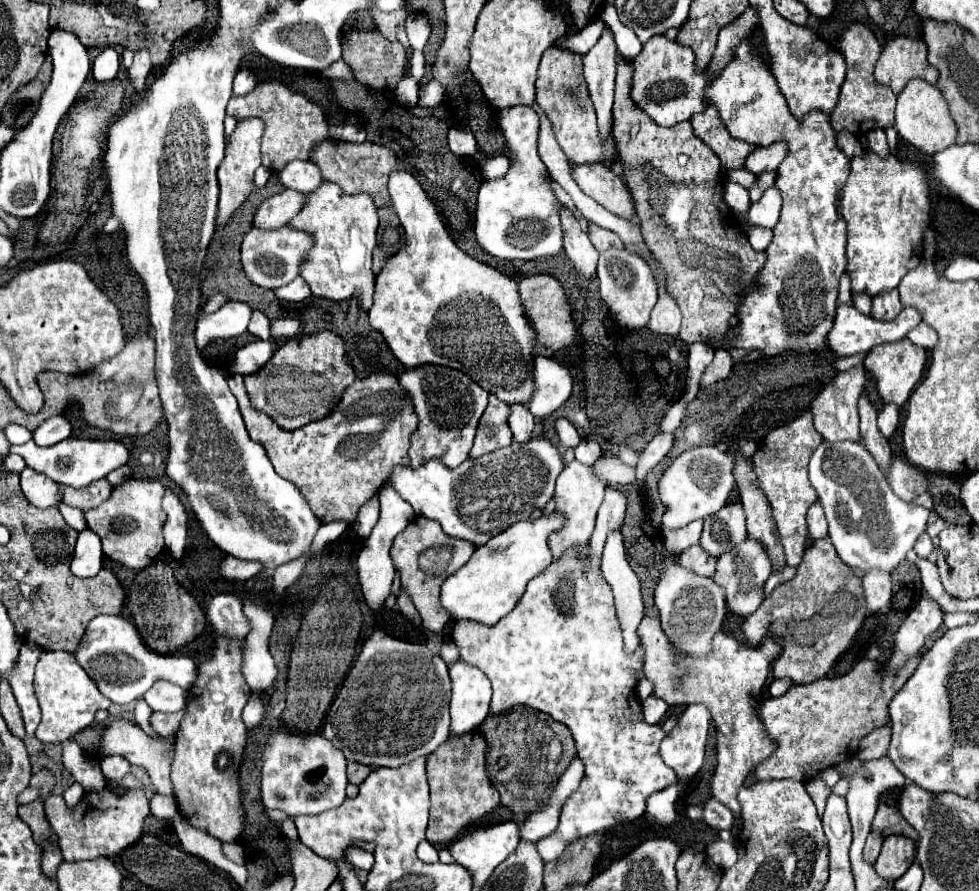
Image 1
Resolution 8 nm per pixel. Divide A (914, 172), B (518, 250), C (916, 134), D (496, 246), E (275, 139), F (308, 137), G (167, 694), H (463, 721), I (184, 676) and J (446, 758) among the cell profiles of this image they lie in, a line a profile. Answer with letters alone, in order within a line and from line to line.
A
B D
C
E F
G
H
I
J

